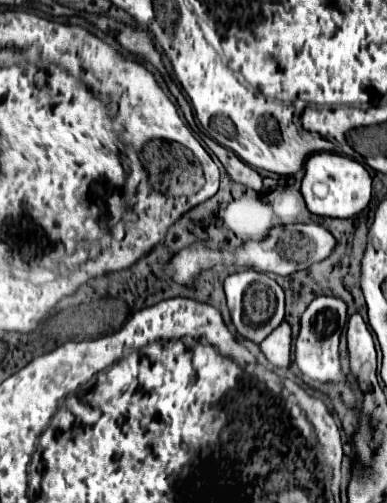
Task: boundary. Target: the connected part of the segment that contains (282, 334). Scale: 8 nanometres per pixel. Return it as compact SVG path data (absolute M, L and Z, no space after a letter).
M282 323L270 333L270 337L260 343L260 349L270 365L274 365L276 369L286 369L290 365L290 343L290 325Z

